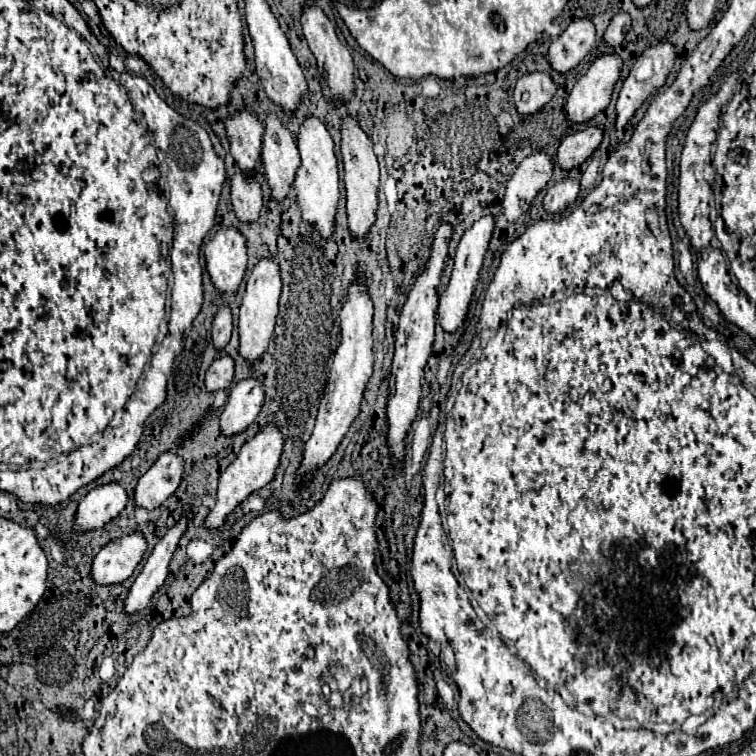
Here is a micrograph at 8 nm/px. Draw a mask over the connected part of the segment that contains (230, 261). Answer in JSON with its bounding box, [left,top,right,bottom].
[204,228,246,294]

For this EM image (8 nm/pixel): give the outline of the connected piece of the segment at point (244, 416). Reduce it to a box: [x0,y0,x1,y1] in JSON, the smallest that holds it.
[220,378,264,436]

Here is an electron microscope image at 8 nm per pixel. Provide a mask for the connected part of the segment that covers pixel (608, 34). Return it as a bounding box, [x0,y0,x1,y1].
[604,12,630,48]

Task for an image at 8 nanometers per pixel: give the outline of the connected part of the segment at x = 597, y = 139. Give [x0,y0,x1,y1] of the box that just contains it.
[558,128,602,170]

